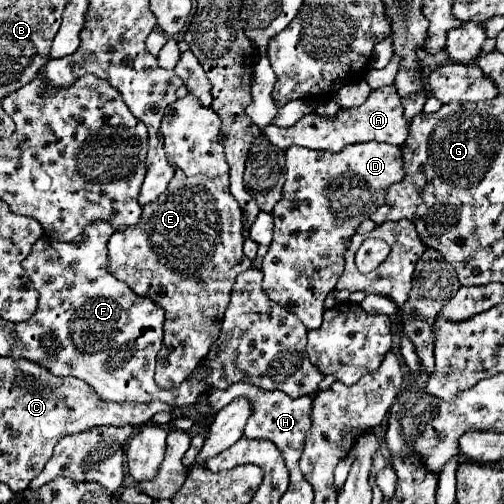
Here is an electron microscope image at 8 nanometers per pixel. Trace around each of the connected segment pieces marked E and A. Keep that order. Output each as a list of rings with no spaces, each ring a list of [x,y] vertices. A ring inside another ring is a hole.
[[[187,95],[183,99],[177,99],[175,103],[171,103],[165,111],[165,117],[161,121],[161,133],[165,137],[165,153],[167,153],[167,159],[171,163],[171,167],[175,169],[175,175],[167,187],[167,191],[155,201],[155,203],[149,203],[143,207],[143,215],[139,219],[137,225],[131,225],[131,227],[125,227],[123,231],[115,231],[109,239],[109,271],[125,281],[137,295],[143,295],[143,297],[149,297],[153,303],[157,303],[159,307],[167,309],[165,313],[165,339],[163,339],[163,347],[157,355],[157,371],[155,371],[155,381],[159,387],[163,389],[169,389],[169,387],[177,387],[181,385],[191,373],[193,369],[205,359],[207,351],[211,349],[211,345],[215,343],[215,339],[219,337],[219,331],[221,331],[221,323],[223,323],[223,311],[229,303],[229,295],[231,295],[231,289],[235,285],[235,277],[249,269],[253,263],[251,261],[245,261],[245,265],[241,265],[243,261],[243,225],[241,225],[241,207],[239,203],[233,199],[233,195],[229,193],[229,167],[227,167],[227,161],[225,161],[225,155],[223,155],[223,147],[219,143],[219,127],[221,127],[221,121],[219,117],[215,115],[215,111],[211,107],[201,107],[201,103],[193,97],[193,95]]]
[[[395,85],[371,91],[371,95],[361,107],[355,107],[349,111],[341,109],[335,119],[327,119],[327,117],[319,117],[311,113],[287,129],[279,129],[275,125],[267,125],[263,129],[263,135],[271,143],[275,143],[279,149],[299,145],[307,149],[321,149],[321,151],[333,151],[333,153],[341,151],[349,143],[363,143],[363,141],[383,141],[389,145],[403,145],[407,139],[407,133],[409,133],[409,127],[403,115],[403,105],[397,99]]]

